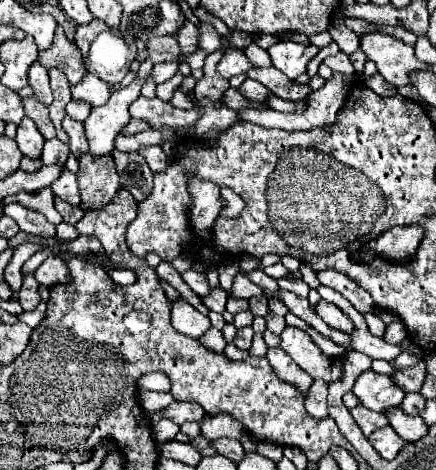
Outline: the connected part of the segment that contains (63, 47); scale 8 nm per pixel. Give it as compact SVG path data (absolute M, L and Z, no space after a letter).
M60 26L56 28L52 46L48 50L38 50L38 62L46 70L52 70L52 68L62 70L70 84L78 84L82 80L82 76L86 74L80 50L76 48L74 42L70 42L64 36L64 30Z

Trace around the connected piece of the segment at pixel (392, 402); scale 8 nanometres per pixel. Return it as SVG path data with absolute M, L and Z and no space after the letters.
M366 370L358 376L352 392L362 406L374 412L384 412L386 408L398 406L404 400L404 390L398 388L390 376L376 374L372 370Z

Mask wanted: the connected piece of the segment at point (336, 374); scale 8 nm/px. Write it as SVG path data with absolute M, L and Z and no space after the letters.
M286 326L280 338L280 348L312 378L320 378L326 384L342 378L342 358L326 356L304 330Z

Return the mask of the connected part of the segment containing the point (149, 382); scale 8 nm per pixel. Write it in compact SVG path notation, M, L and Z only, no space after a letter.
M150 372L138 380L138 387L155 392L169 392L170 380L162 372Z

